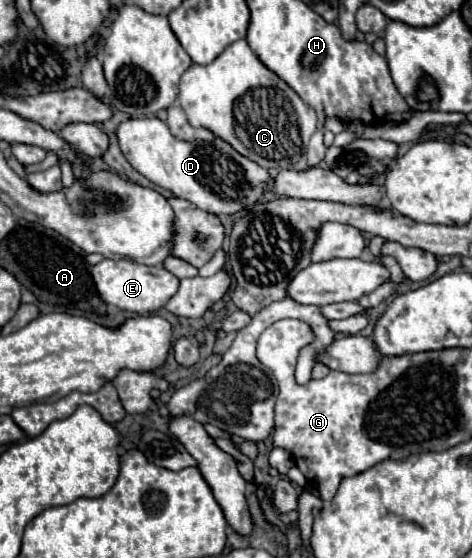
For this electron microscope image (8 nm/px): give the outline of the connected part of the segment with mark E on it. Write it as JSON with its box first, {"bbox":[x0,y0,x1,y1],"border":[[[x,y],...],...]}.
{"bbox":[92,260,180,314],"border":[[[102,260],[92,268],[92,278],[100,298],[106,304],[118,306],[136,314],[150,314],[166,306],[166,302],[178,292],[180,280],[164,266],[142,266],[132,260]]]}

